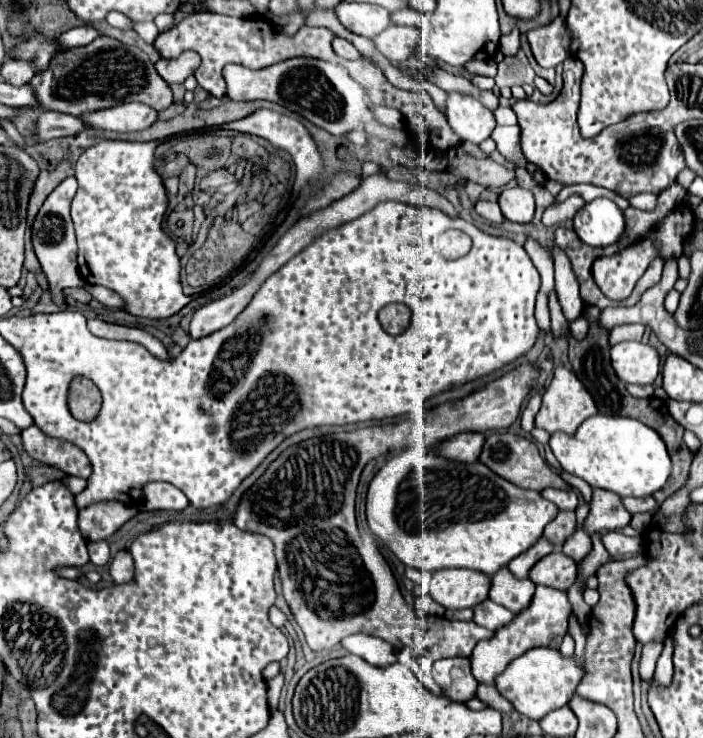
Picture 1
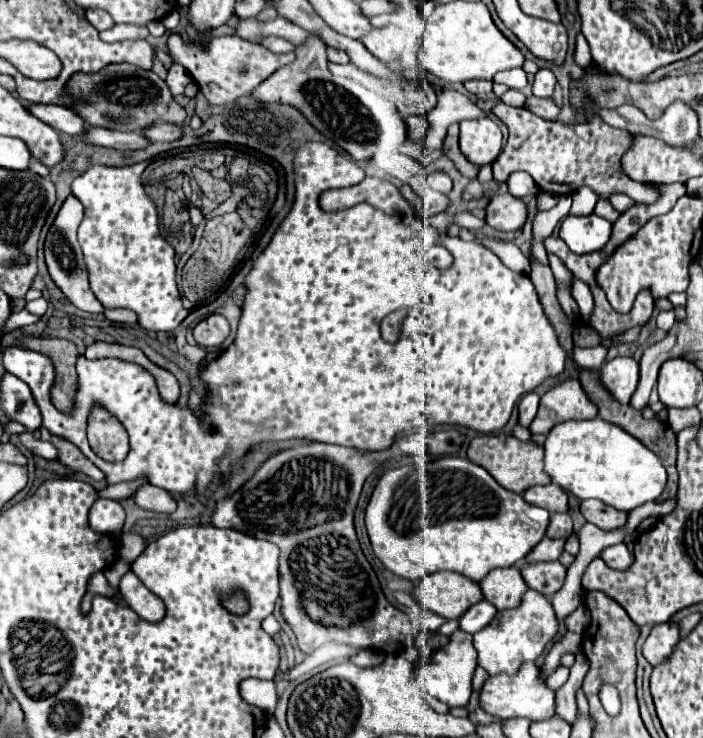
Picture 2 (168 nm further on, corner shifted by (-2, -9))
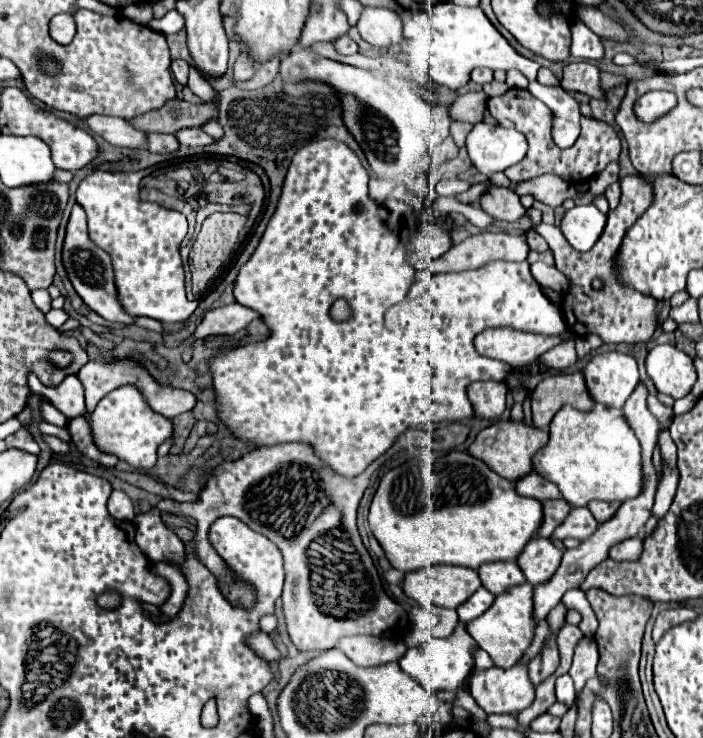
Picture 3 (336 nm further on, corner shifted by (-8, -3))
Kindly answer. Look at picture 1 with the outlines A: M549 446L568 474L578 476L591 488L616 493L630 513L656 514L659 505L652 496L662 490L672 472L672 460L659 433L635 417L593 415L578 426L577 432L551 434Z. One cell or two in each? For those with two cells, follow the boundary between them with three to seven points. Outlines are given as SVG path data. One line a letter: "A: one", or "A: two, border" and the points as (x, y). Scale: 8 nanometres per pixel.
A: two, border (651, 496), (638, 497), (629, 495), (622, 498)

